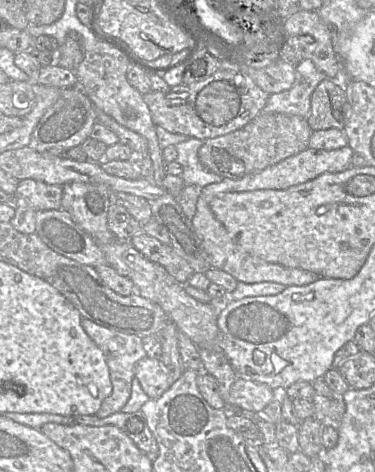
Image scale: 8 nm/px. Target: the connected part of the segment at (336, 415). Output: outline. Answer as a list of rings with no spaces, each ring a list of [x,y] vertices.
[[[323,377],[316,379],[312,385],[314,387],[312,398],[315,408],[314,417],[323,426],[338,429],[346,409],[343,395],[330,389]]]

